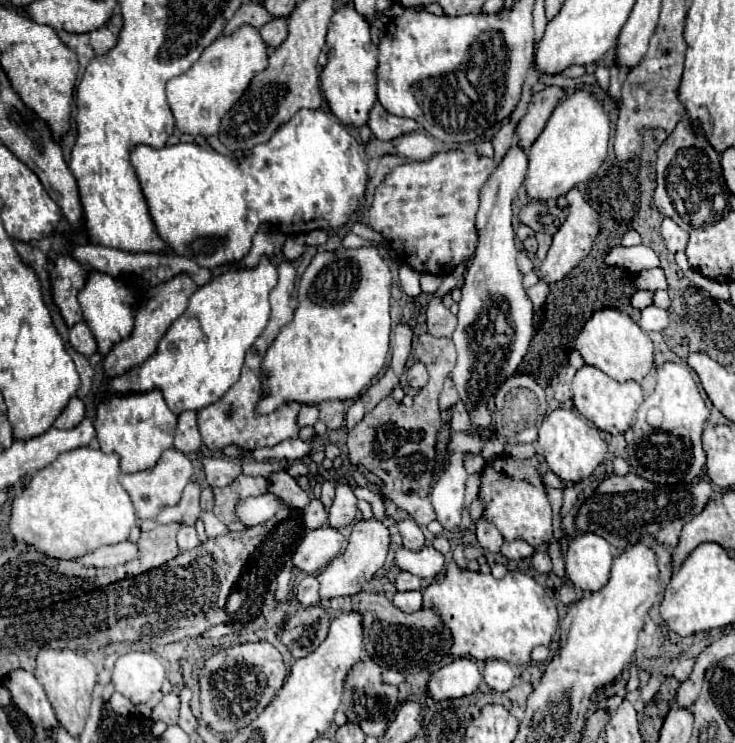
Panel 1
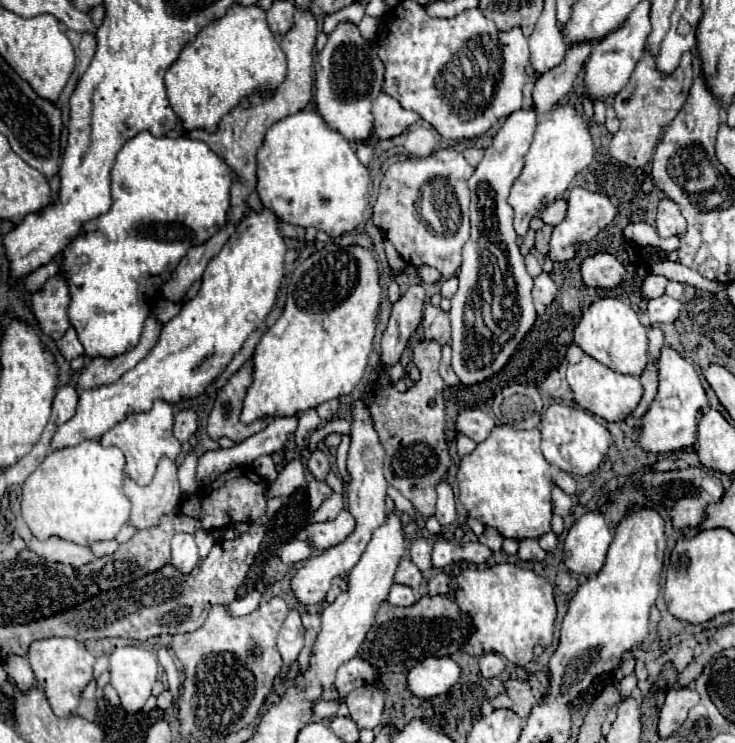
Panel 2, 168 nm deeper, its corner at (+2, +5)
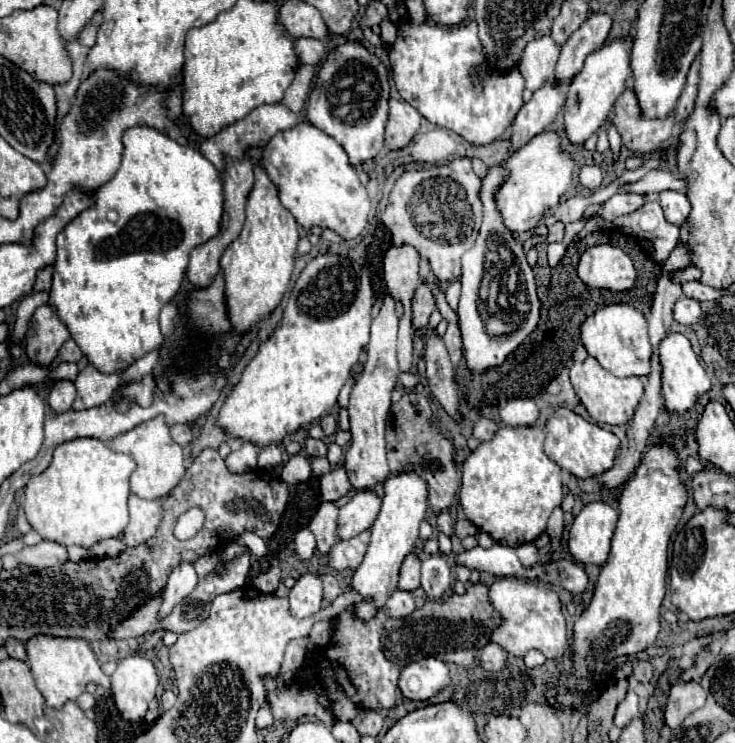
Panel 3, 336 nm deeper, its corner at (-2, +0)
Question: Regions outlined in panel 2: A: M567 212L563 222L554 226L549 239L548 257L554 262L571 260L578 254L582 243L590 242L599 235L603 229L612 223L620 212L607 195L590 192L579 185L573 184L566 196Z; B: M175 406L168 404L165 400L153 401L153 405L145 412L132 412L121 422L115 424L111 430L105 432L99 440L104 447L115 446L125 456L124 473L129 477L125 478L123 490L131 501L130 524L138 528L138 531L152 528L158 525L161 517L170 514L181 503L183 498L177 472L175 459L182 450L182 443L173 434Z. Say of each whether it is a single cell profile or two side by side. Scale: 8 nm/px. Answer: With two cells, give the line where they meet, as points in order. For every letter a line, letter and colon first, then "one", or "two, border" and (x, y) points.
A: one
B: two, border (174, 460), (167, 456), (162, 457), (157, 463), (149, 483), (140, 485), (129, 478)

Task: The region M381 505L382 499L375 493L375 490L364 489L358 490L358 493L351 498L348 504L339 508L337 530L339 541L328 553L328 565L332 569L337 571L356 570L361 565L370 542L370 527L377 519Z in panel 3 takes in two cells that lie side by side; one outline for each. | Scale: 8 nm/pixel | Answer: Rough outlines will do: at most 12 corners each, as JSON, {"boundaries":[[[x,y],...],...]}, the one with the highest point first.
{"boundaries":[[[375,490],[339,508],[338,538],[370,530],[381,510]],[[370,530],[339,540],[328,553],[337,571],[356,570],[370,542]]]}

